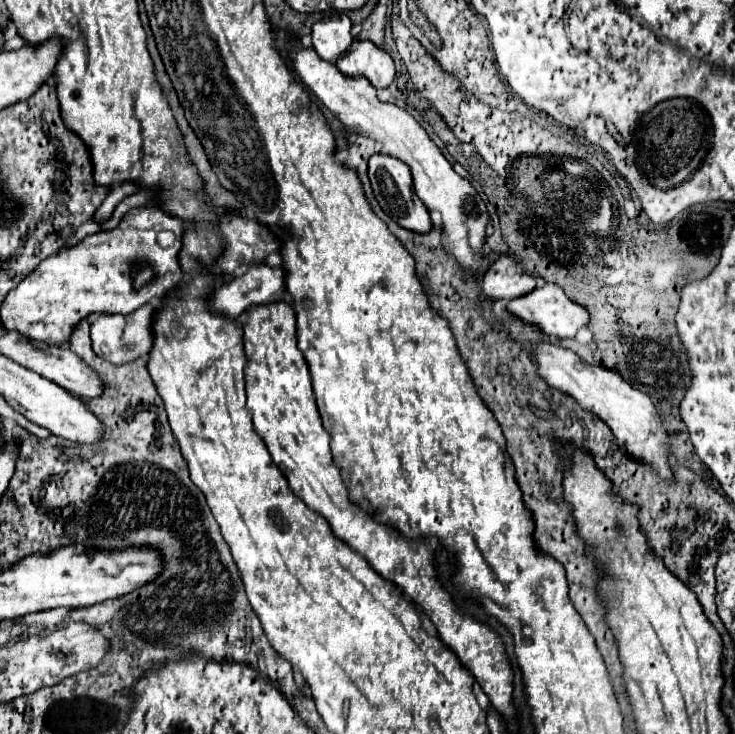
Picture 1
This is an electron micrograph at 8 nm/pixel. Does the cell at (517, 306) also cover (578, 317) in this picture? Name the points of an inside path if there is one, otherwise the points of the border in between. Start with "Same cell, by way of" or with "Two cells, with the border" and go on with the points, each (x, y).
Same cell, by way of (560, 309)

